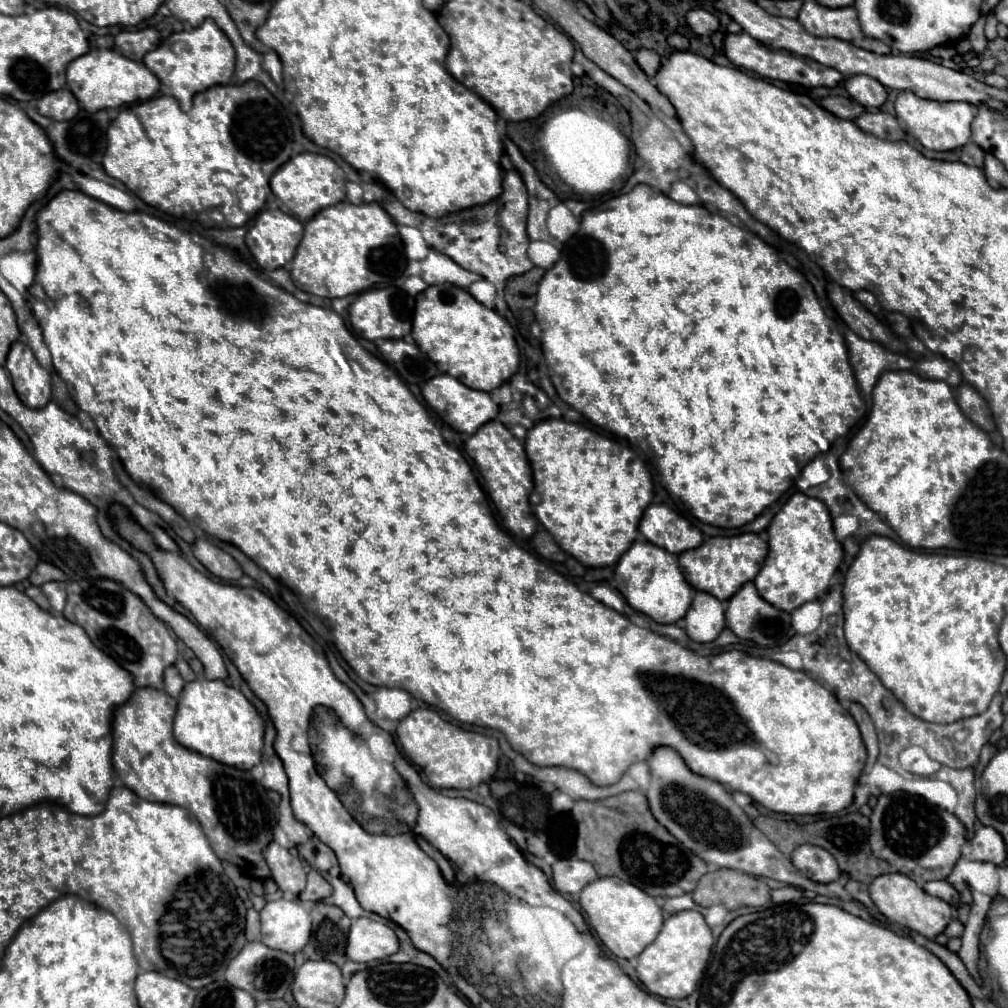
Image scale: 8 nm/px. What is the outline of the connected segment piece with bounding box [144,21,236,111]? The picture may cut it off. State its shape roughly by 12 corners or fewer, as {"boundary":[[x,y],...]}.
{"boundary":[[214,21],[172,33],[144,55],[162,87],[192,109],[228,85],[236,53]]}

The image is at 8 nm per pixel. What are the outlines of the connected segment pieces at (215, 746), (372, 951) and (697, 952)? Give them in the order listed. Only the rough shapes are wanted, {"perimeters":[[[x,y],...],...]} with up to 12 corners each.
{"perimeters":[[[224,681],[184,685],[180,745],[248,771],[264,719]],[[368,917],[352,921],[346,957],[368,963],[400,949],[396,933]],[[698,911],[664,921],[636,975],[664,999],[694,993],[712,953]]]}

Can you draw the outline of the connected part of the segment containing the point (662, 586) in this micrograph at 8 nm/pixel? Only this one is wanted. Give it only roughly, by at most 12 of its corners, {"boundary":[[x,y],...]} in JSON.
{"boundary":[[636,541],[614,571],[632,609],[672,625],[696,593],[678,557]]}

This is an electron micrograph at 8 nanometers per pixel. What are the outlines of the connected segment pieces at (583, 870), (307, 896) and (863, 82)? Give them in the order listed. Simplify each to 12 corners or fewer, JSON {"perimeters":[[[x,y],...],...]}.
{"perimeters":[[[578,857],[552,865],[560,893],[580,893],[598,879],[592,863]],[[308,873],[302,901],[324,901],[332,885],[318,873]],[[848,77],[846,89],[862,107],[880,107],[886,89],[872,77]]]}

